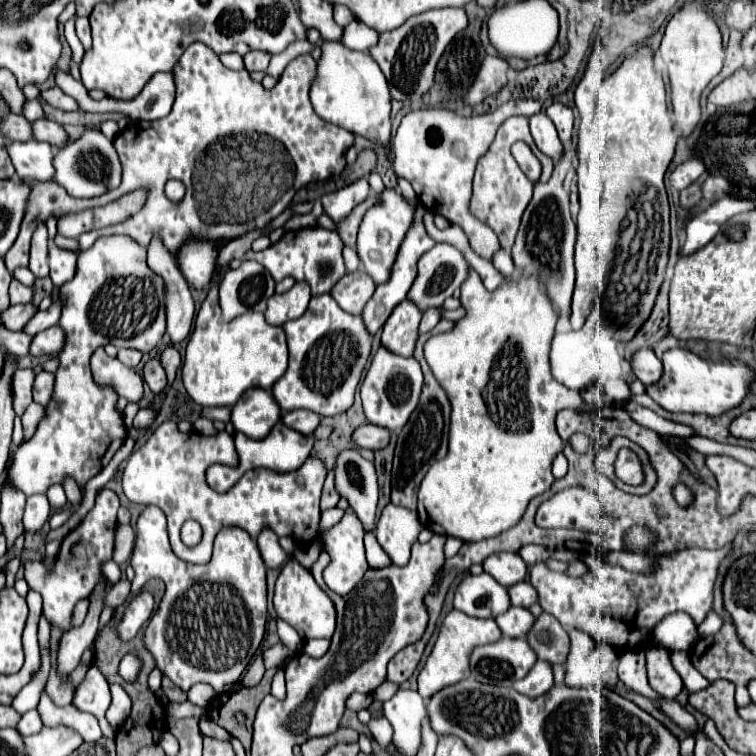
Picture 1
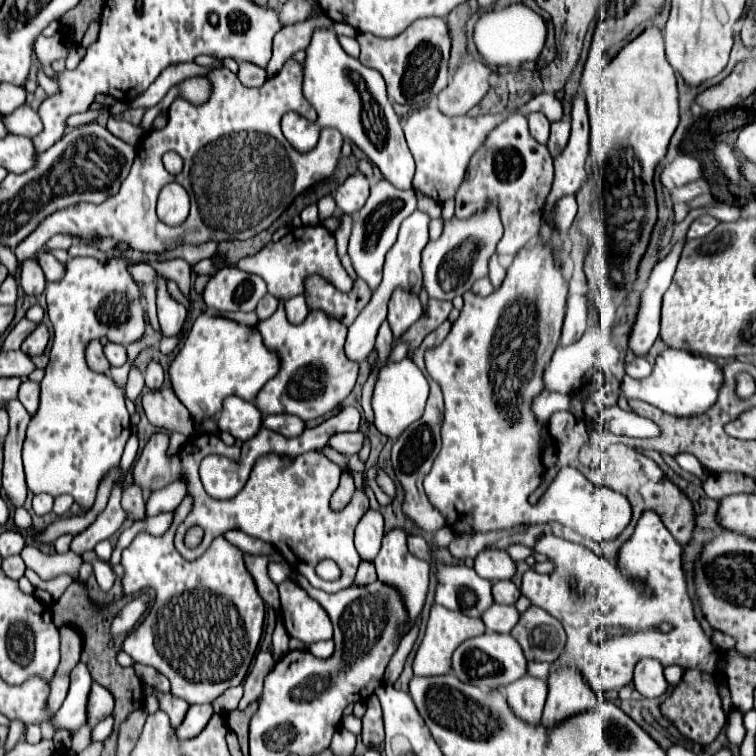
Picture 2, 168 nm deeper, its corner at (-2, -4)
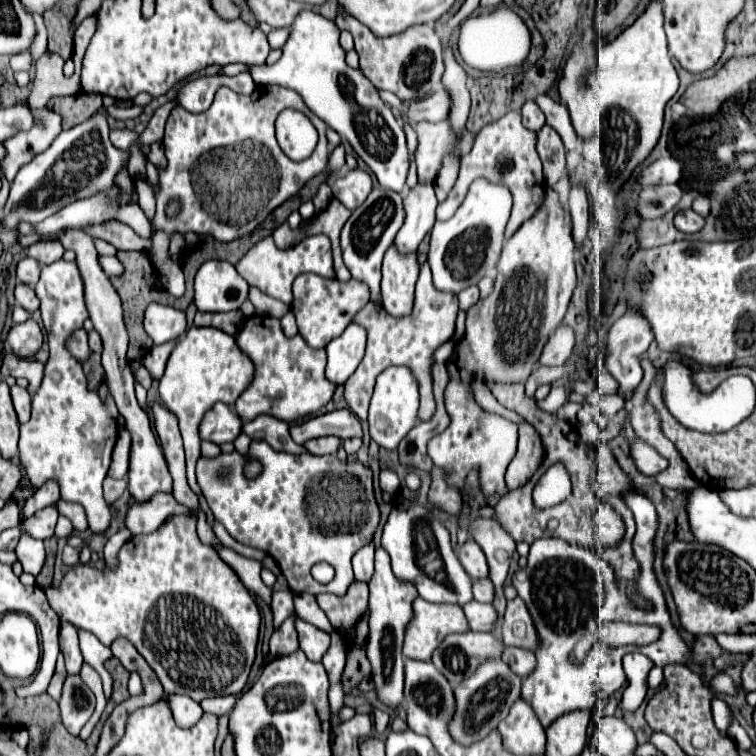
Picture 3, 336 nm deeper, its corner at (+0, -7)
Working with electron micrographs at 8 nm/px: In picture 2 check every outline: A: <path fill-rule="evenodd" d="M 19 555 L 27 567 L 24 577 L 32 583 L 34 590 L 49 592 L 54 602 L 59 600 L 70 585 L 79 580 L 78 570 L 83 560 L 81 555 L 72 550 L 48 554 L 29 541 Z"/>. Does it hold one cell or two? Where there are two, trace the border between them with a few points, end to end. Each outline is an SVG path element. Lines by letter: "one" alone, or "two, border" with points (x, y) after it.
A: two, border (27, 568), (29, 567), (41, 579), (49, 580), (62, 573), (67, 573), (75, 580)

